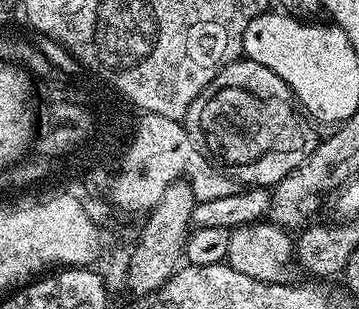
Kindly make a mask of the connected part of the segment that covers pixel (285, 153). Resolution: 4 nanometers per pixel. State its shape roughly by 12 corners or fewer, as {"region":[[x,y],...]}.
{"region":[[247,57],[186,116],[237,184],[271,188],[318,144],[292,90]]}

